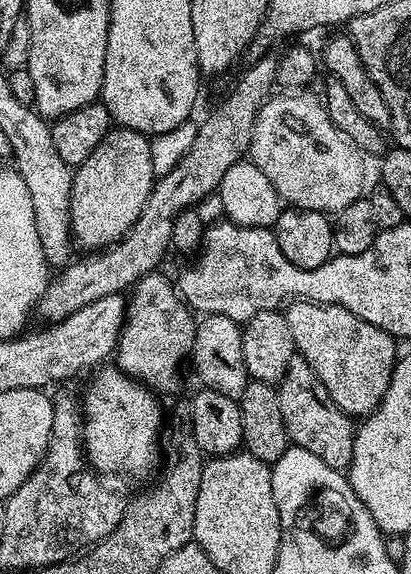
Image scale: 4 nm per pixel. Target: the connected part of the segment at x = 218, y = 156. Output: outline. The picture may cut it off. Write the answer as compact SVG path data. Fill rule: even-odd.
M270 56L257 58L254 66L235 83L234 90L200 121L196 139L192 139L192 147L188 147L188 155L184 155L172 171L155 180L148 203L129 233L114 245L91 256L94 257L91 261L75 260L68 269L74 281L70 277L58 277L47 284L42 300L36 306L36 313L43 317L43 322L61 321L69 313L80 311L80 307L88 307L96 303L96 299L104 299L104 295L125 294L134 282L161 266L158 264L165 259L166 249L171 248L172 223L176 215L185 209L195 208L199 204L197 201L204 200L209 193L217 194L228 169L249 154L258 112L266 98L271 96L273 89L270 88L275 88L278 79L278 57Z

